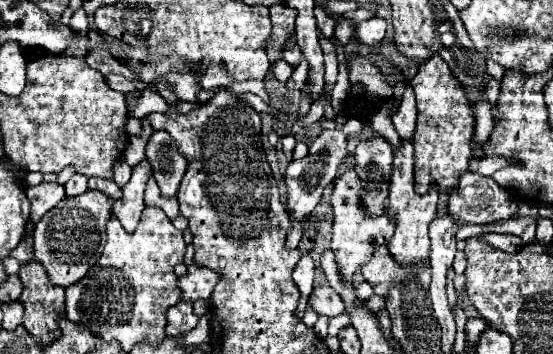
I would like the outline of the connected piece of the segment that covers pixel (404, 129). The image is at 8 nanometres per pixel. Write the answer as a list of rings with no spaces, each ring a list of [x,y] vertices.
[[[406,86],[404,98],[400,102],[400,108],[394,112],[392,122],[394,122],[394,128],[400,134],[400,138],[412,140],[414,126],[416,126],[416,102],[414,102],[414,92],[410,86]]]

